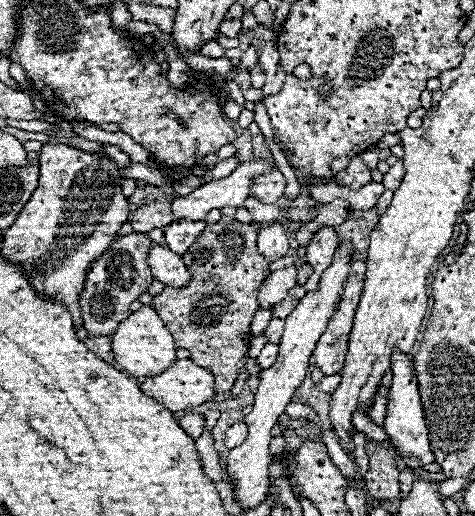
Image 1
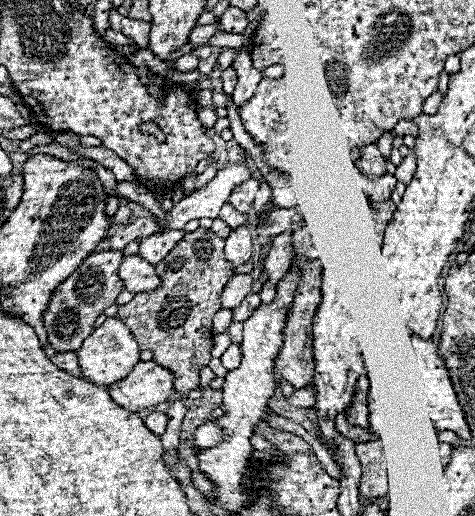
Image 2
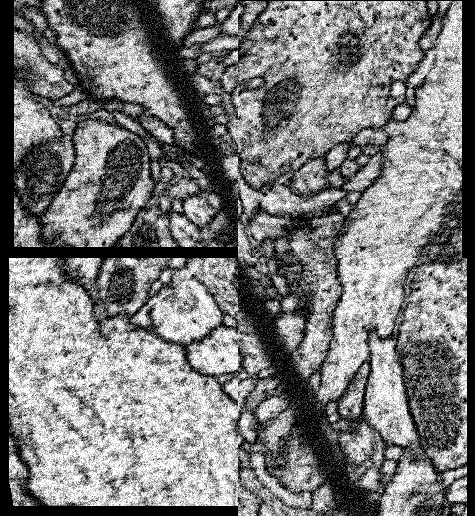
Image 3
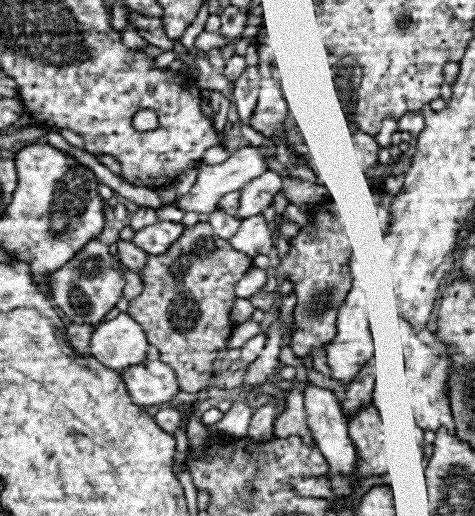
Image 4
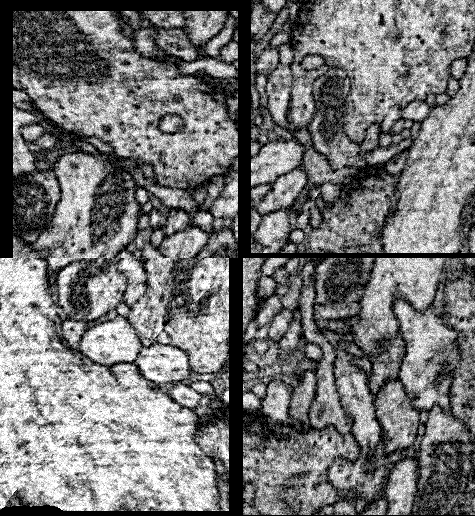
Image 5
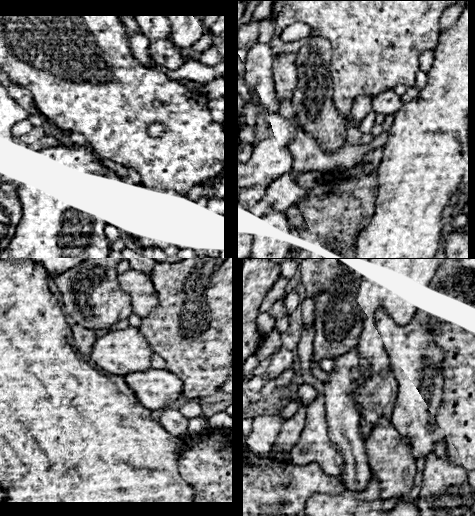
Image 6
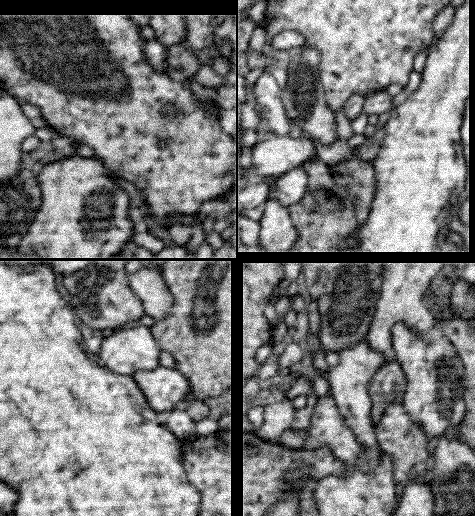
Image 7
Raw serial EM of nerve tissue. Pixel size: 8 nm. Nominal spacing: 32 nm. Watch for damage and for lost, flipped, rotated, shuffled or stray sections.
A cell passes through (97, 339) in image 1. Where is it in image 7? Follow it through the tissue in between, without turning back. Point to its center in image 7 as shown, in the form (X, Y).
(94, 339)

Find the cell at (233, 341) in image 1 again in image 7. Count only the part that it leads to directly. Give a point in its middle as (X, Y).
(212, 323)

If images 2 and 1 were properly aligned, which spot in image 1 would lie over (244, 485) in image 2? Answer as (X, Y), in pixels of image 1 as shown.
(263, 475)

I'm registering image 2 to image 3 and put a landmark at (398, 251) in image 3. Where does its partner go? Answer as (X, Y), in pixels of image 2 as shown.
(433, 254)

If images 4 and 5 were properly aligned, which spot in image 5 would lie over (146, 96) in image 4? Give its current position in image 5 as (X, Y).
(170, 102)

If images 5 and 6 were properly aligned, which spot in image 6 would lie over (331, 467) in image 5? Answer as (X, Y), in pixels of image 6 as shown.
(311, 503)

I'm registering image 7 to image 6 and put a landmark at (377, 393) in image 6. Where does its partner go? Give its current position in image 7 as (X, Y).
(386, 385)

